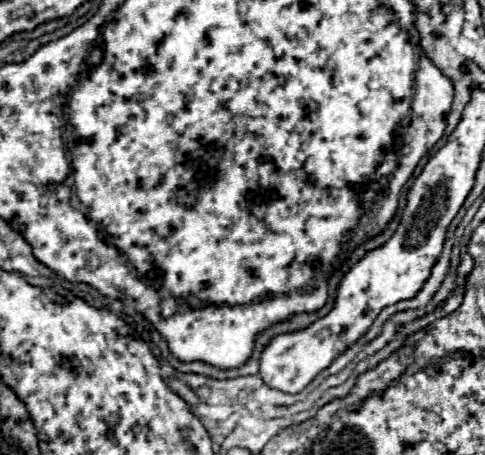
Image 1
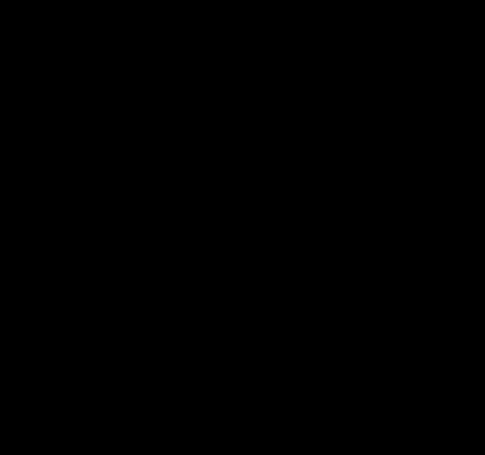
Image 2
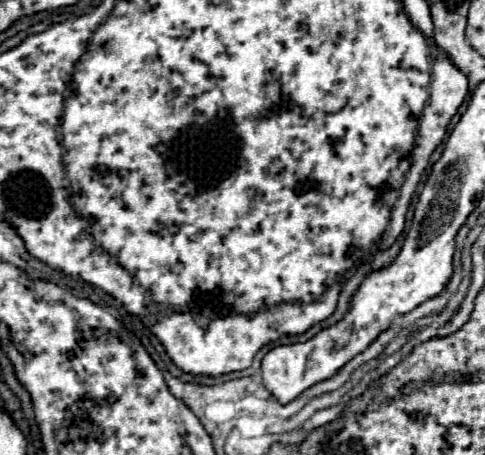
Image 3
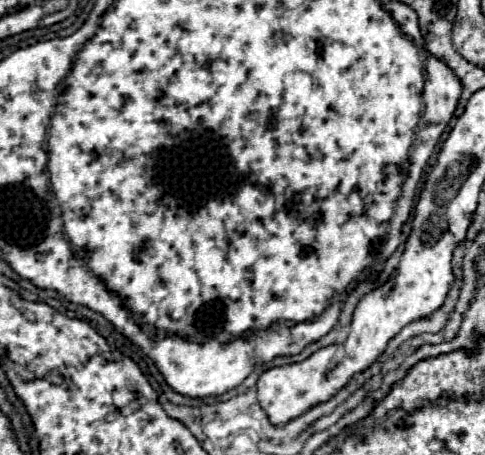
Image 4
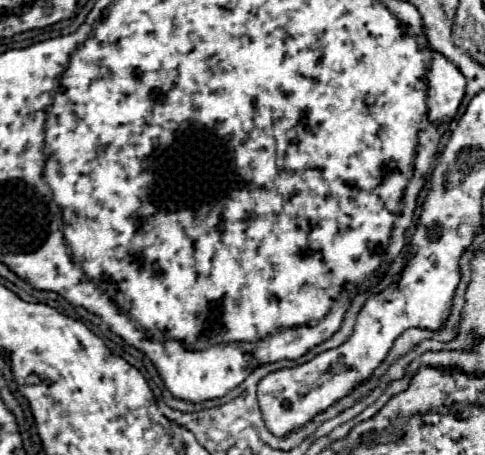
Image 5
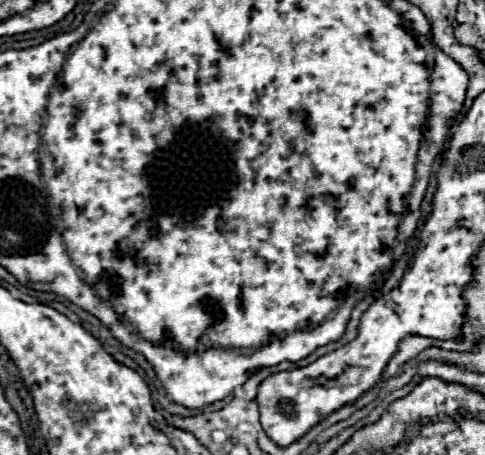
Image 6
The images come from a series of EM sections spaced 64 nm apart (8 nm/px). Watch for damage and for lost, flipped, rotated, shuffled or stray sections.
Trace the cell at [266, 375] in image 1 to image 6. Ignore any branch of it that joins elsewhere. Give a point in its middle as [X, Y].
[430, 303]

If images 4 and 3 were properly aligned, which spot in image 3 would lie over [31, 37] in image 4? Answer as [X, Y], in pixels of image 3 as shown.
[43, 17]

